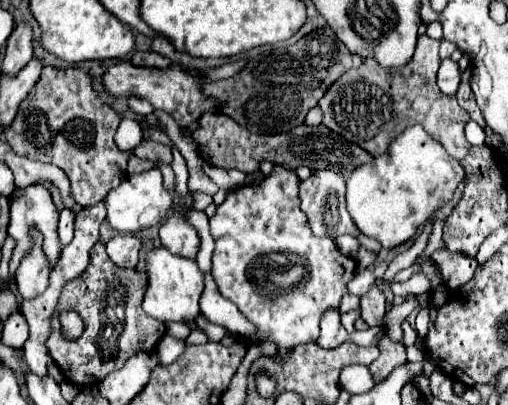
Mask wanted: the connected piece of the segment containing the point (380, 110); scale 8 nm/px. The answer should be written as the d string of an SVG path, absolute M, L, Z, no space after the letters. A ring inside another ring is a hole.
M420 35L416 53L404 67L384 69L374 59L364 59L360 67L348 69L348 73L338 77L338 81L320 99L320 107L324 111L322 123L344 139L360 145L374 157L386 153L388 145L402 129L420 123L436 141L446 147L452 157L464 159L472 147L464 135L470 115L458 105L454 95L444 95L436 85L436 73L440 67L438 47L440 41Z

